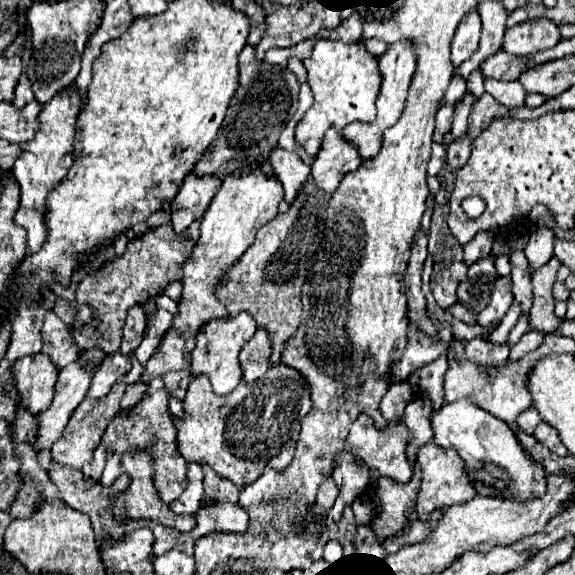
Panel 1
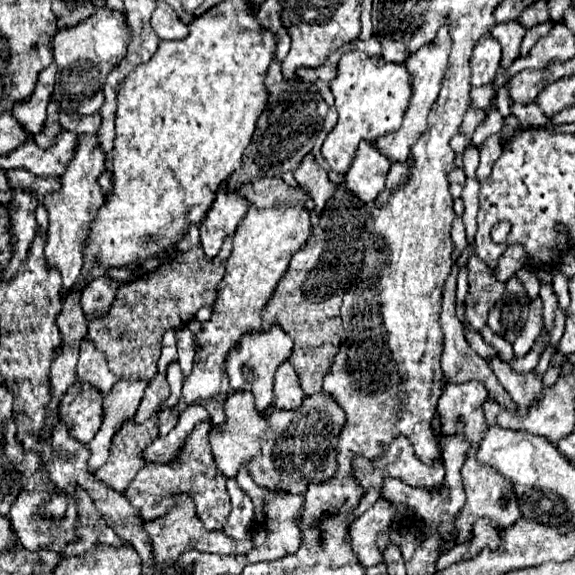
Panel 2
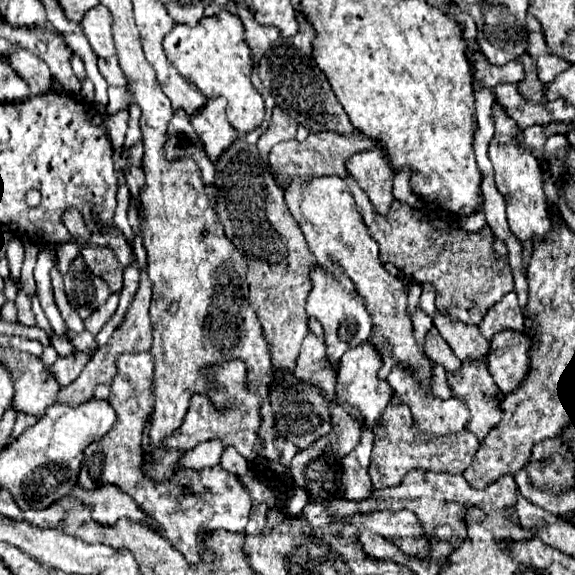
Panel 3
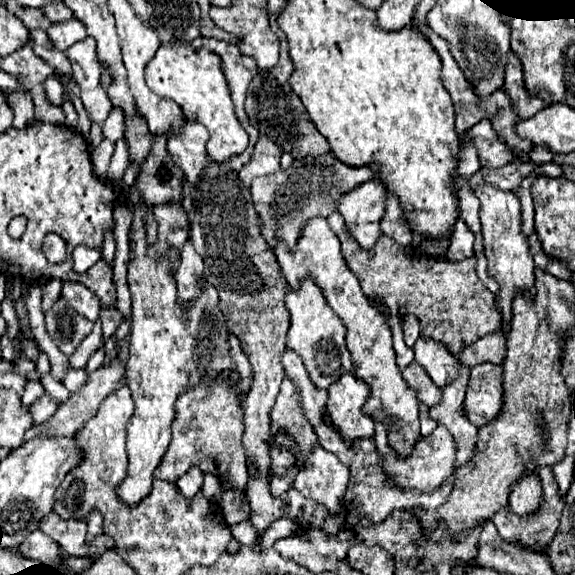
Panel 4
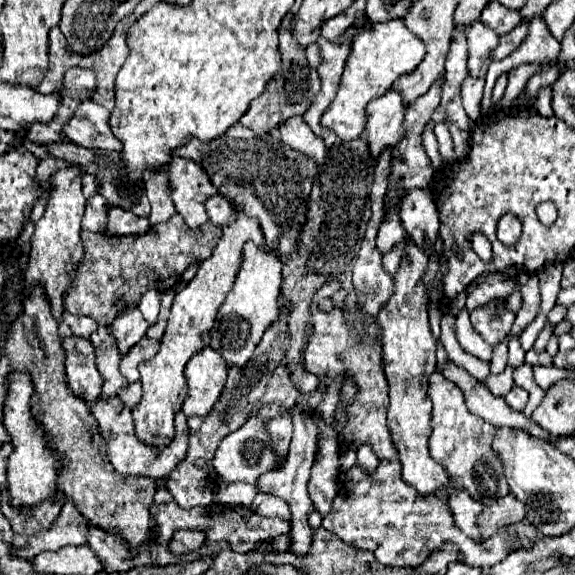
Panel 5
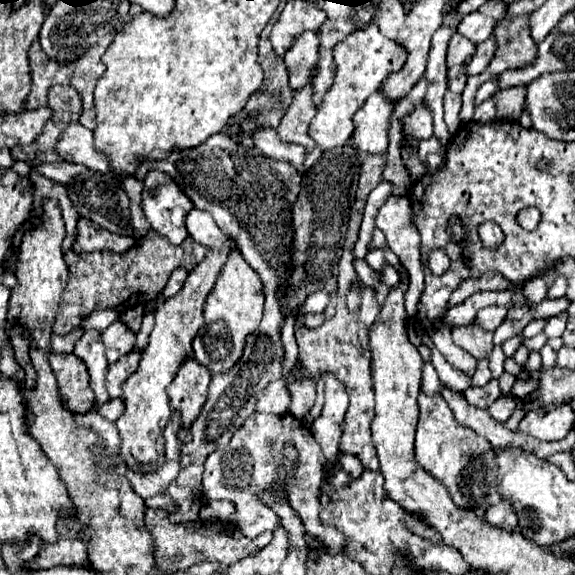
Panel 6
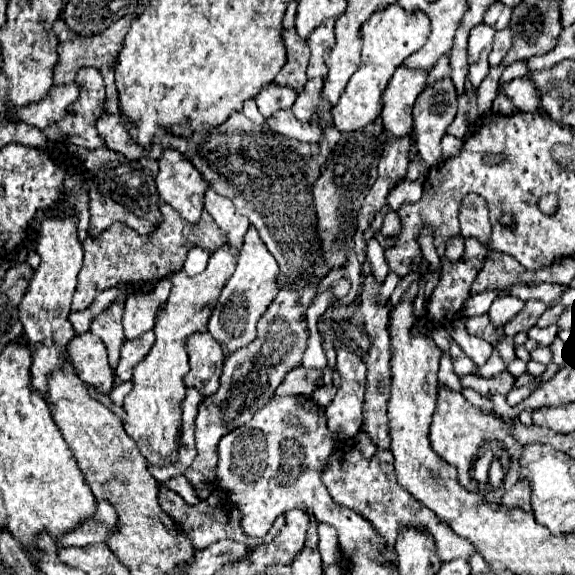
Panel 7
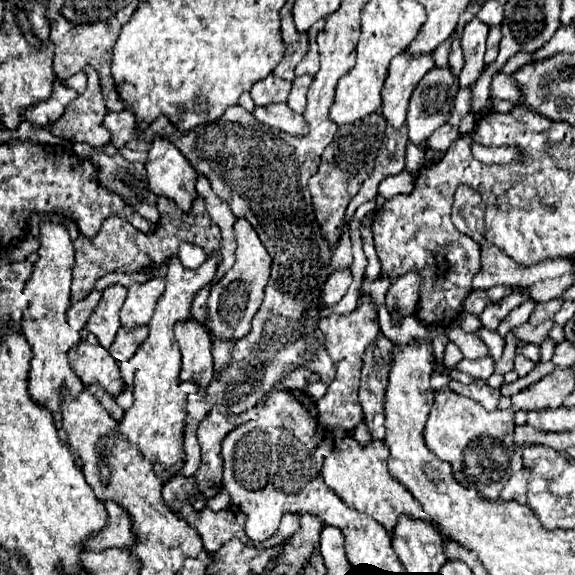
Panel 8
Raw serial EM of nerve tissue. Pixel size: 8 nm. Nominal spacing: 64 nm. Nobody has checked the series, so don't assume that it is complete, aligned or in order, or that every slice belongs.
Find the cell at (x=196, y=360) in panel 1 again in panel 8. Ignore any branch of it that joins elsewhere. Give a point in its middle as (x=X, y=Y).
(x=234, y=302)

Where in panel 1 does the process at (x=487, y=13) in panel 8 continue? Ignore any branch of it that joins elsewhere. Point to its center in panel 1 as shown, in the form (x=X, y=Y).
(x=494, y=18)

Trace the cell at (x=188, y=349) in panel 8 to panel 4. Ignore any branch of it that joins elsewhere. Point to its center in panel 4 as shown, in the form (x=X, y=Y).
(x=342, y=410)

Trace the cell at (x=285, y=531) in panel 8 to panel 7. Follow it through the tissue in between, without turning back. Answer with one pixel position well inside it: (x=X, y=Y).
(x=205, y=527)

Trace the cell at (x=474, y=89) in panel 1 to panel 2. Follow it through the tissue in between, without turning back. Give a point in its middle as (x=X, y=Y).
(x=503, y=101)

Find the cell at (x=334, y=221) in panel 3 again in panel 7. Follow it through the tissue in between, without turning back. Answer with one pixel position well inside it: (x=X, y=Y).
(x=153, y=421)

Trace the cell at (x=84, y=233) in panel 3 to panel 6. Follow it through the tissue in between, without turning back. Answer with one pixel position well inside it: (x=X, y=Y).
(x=491, y=236)

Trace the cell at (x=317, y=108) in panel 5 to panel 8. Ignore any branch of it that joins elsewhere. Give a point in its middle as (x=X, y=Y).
(x=297, y=102)

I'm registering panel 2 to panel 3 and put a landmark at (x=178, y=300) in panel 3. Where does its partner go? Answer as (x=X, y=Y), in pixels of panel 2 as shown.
(x=416, y=333)

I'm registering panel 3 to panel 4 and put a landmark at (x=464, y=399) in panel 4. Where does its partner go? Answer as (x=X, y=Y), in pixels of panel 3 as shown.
(x=484, y=362)

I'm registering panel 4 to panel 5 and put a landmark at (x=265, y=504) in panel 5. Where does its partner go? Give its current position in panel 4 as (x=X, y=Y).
(x=292, y=522)

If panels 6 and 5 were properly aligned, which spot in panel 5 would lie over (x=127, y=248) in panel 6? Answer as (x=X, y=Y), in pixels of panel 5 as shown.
(x=145, y=230)

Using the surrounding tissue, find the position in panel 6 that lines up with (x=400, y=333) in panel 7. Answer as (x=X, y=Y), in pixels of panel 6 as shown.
(x=384, y=346)

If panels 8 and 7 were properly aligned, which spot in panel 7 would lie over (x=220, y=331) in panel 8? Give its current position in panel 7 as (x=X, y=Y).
(x=225, y=334)

